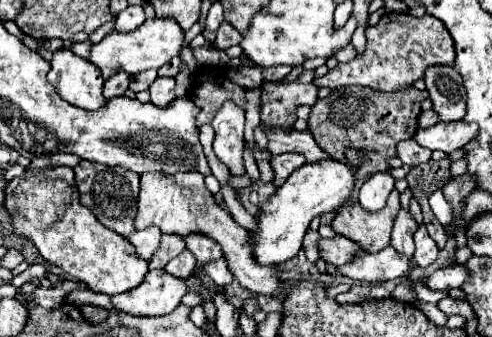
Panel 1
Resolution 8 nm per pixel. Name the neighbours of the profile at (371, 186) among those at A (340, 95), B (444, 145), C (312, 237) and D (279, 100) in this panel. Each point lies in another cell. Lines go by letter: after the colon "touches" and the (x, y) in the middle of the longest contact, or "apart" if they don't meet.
A: touches (375, 173)
B: apart
C: apart
D: apart

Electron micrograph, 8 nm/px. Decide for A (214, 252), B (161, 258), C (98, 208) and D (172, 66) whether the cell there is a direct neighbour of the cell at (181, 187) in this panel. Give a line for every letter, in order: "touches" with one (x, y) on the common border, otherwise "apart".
A: touches (209, 238)
B: touches (174, 234)
C: touches (137, 203)
D: apart

